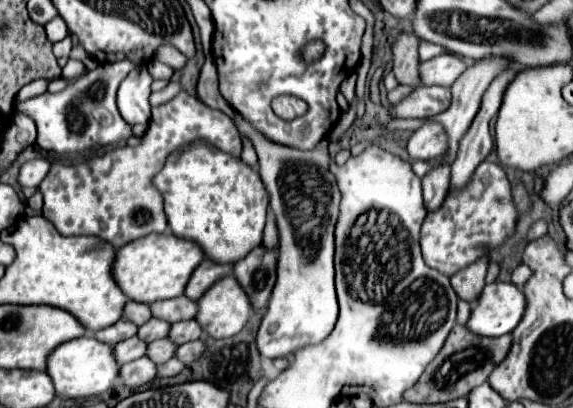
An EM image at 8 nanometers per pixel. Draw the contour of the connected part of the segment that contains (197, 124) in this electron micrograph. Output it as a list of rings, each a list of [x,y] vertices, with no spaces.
[[[183,90],[173,100],[153,108],[153,118],[151,118],[149,128],[139,146],[115,148],[115,150],[107,152],[105,156],[93,158],[91,162],[79,164],[79,166],[53,164],[49,174],[43,178],[43,182],[37,188],[43,194],[43,216],[47,220],[51,220],[55,224],[55,228],[59,230],[59,234],[63,234],[63,236],[77,236],[77,234],[89,236],[91,234],[91,236],[105,238],[107,242],[111,242],[117,248],[121,248],[127,242],[133,242],[137,238],[143,238],[151,232],[161,232],[161,234],[167,232],[169,228],[167,228],[167,218],[163,212],[163,198],[153,188],[151,178],[163,168],[167,154],[171,154],[175,148],[179,148],[183,144],[191,144],[195,140],[205,140],[205,142],[217,146],[219,150],[235,154],[235,156],[241,154],[241,138],[239,138],[239,132],[237,132],[233,120],[225,112],[207,108],[197,96],[191,96]]]

